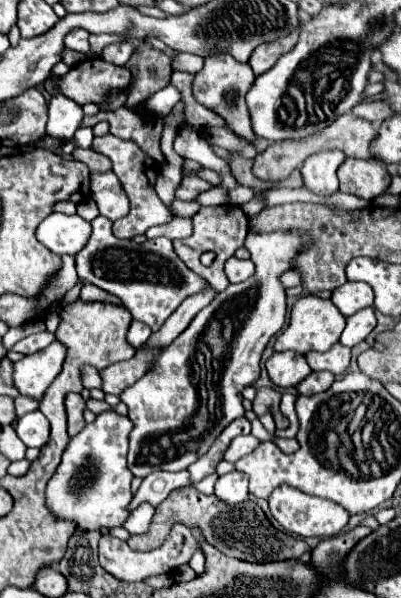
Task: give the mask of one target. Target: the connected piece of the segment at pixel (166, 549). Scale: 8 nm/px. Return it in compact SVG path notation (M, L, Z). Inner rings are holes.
M175 524L169 538L165 540L163 546L155 548L155 550L149 550L149 552L135 552L129 548L127 542L107 534L99 540L99 562L101 566L111 574L115 576L117 580L125 580L125 582L141 582L149 576L157 576L157 574L173 574L179 566L187 564L193 556L195 550L199 550L199 542L197 538L193 538L193 532L183 526L183 524Z

